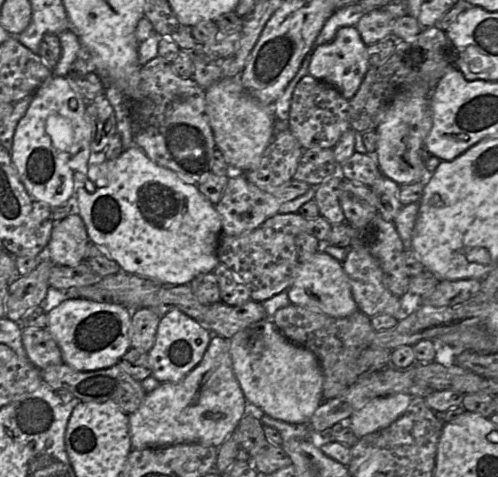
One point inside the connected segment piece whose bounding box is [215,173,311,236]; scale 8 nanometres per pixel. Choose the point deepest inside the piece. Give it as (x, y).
(243, 207)

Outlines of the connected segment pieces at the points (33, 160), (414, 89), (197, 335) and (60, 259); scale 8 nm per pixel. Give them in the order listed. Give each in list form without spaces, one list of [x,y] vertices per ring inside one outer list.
[[[52,75],[32,96],[27,112],[17,124],[11,159],[27,192],[50,208],[63,206],[75,194],[88,167],[95,161],[91,150],[92,127],[87,103],[69,77]]]
[[[428,27],[423,28],[413,42],[397,40],[393,54],[382,65],[369,68],[358,91],[348,102],[349,128],[362,134],[367,154],[376,151],[376,128],[390,105],[398,99],[429,97],[440,79],[453,67],[457,68],[457,59],[457,50],[445,31]]]
[[[172,309],[160,318],[156,339],[148,352],[151,375],[160,383],[182,380],[202,360],[212,333],[180,310]]]
[[[71,214],[55,222],[45,257],[53,265],[75,267],[84,262],[90,243],[86,226],[79,214]]]

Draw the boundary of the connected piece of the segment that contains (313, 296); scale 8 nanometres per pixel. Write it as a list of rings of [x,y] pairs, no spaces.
[[[322,249],[306,261],[298,262],[295,267],[295,277],[288,288],[288,296],[290,303],[294,305],[318,309],[324,314],[336,318],[350,316],[359,310],[342,263]]]

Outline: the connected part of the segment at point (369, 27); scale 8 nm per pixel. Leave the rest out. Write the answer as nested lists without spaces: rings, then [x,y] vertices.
[[[383,9],[372,10],[361,17],[355,25],[366,46],[387,38],[392,38],[393,24],[396,18]]]

